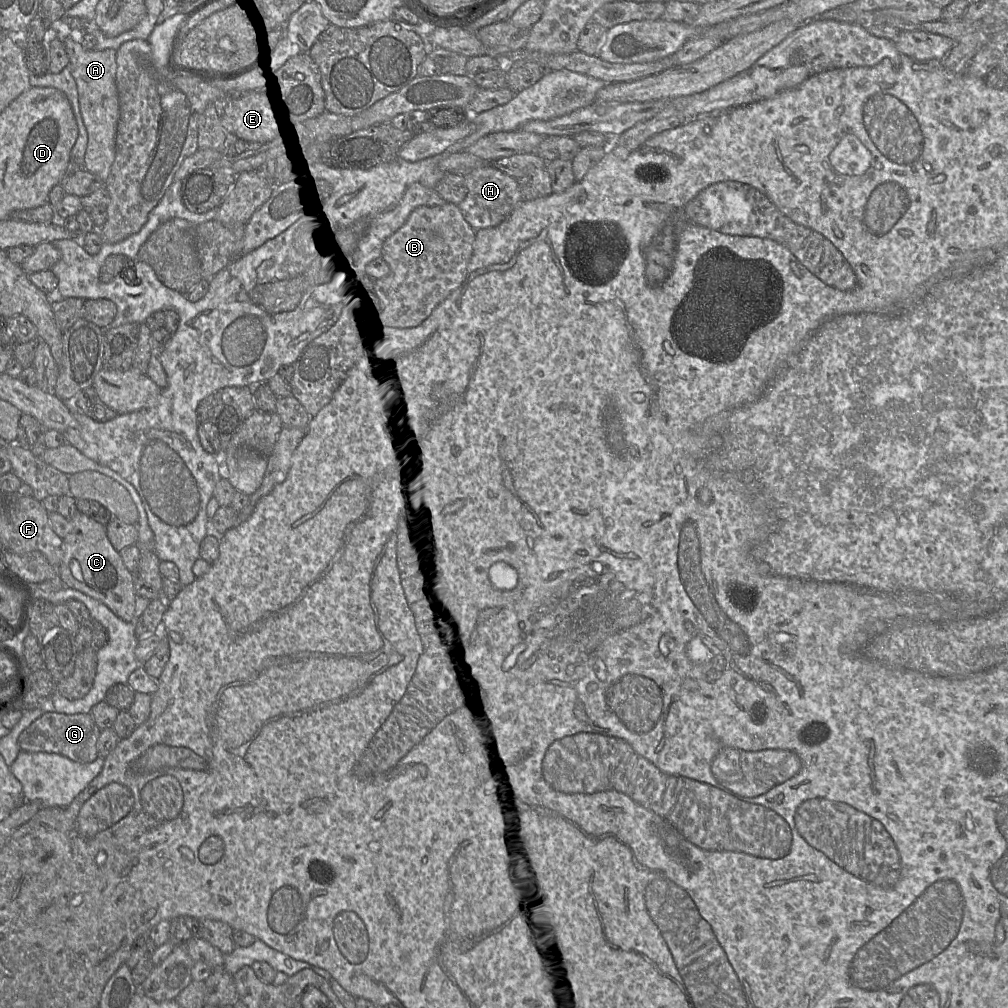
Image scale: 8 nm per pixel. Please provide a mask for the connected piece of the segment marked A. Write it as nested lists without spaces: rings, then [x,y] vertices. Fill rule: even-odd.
[[[55,33],[64,43],[69,57],[70,71],[75,79],[80,112],[88,134],[84,168],[106,182],[116,154],[116,133],[120,115],[116,88],[116,50],[86,50],[77,35]]]

